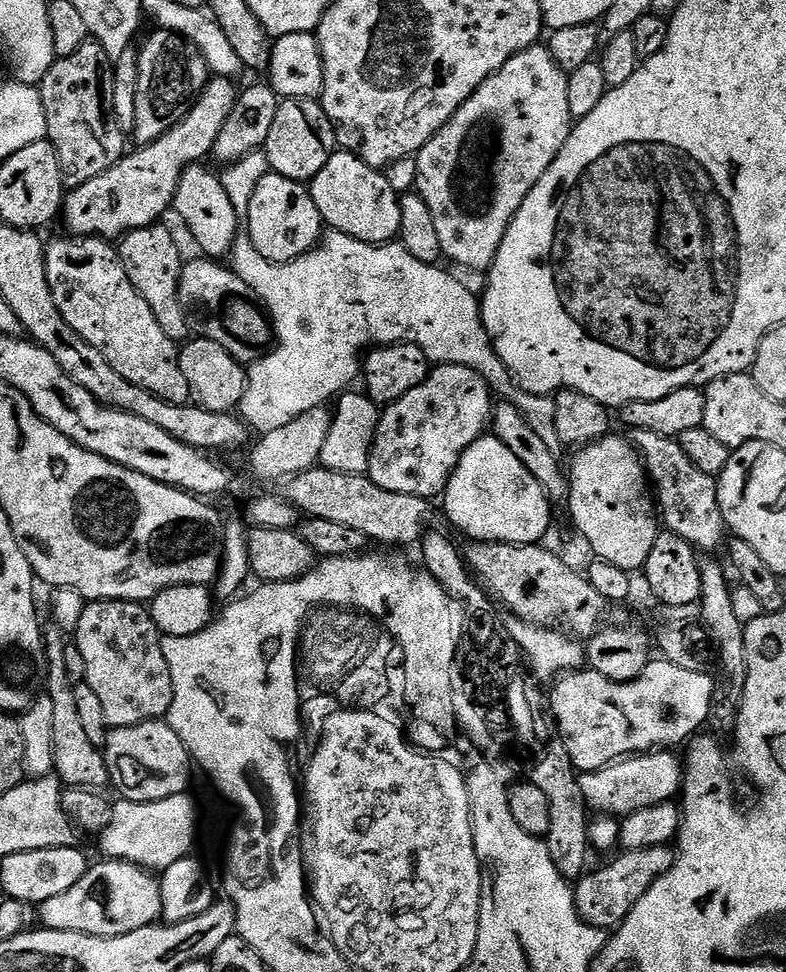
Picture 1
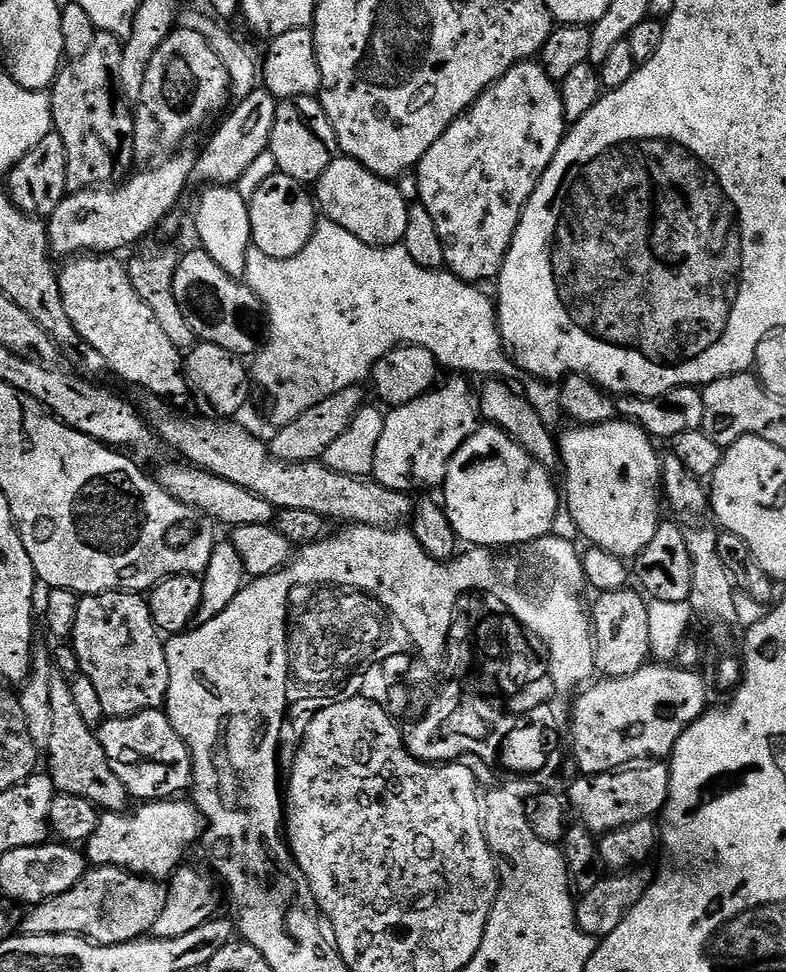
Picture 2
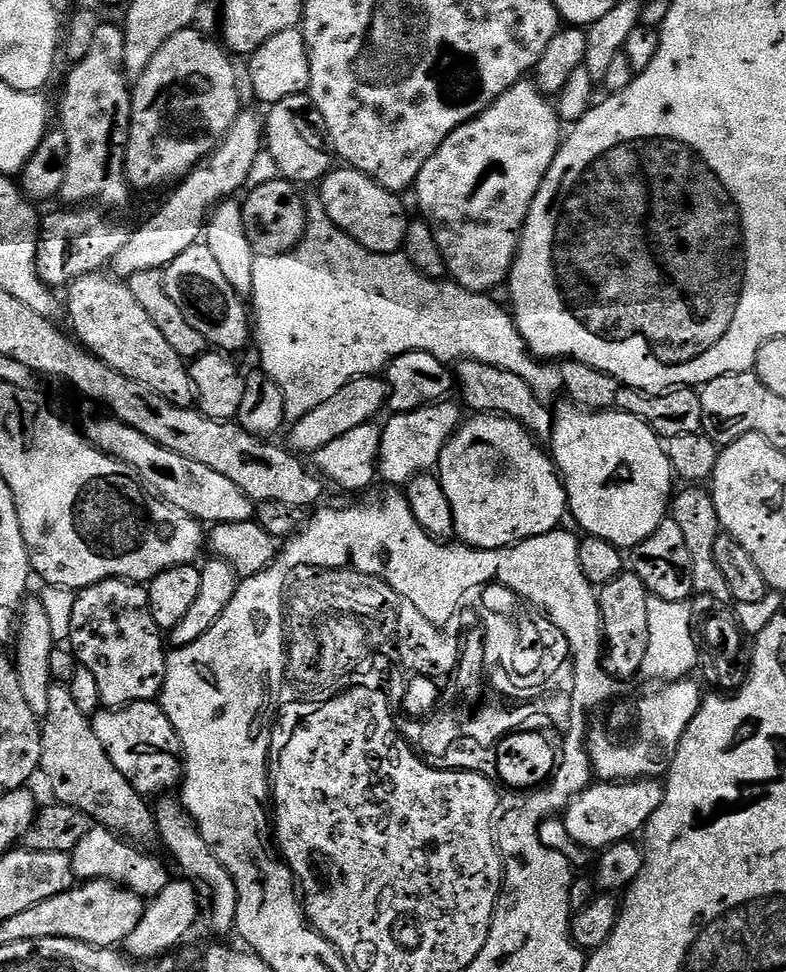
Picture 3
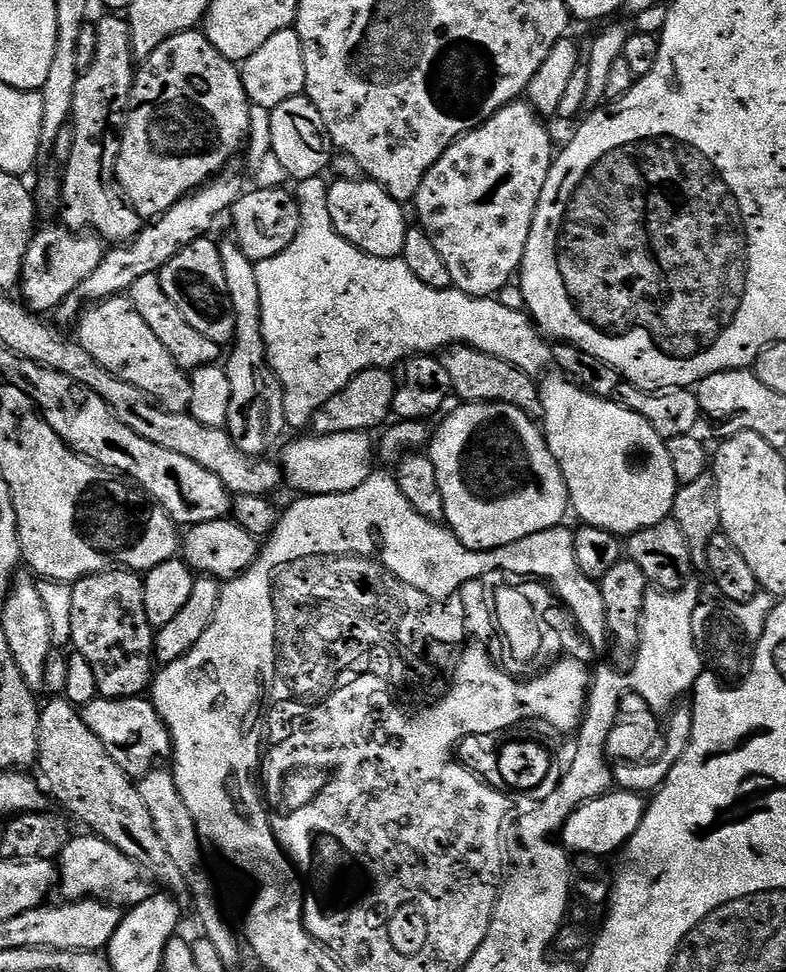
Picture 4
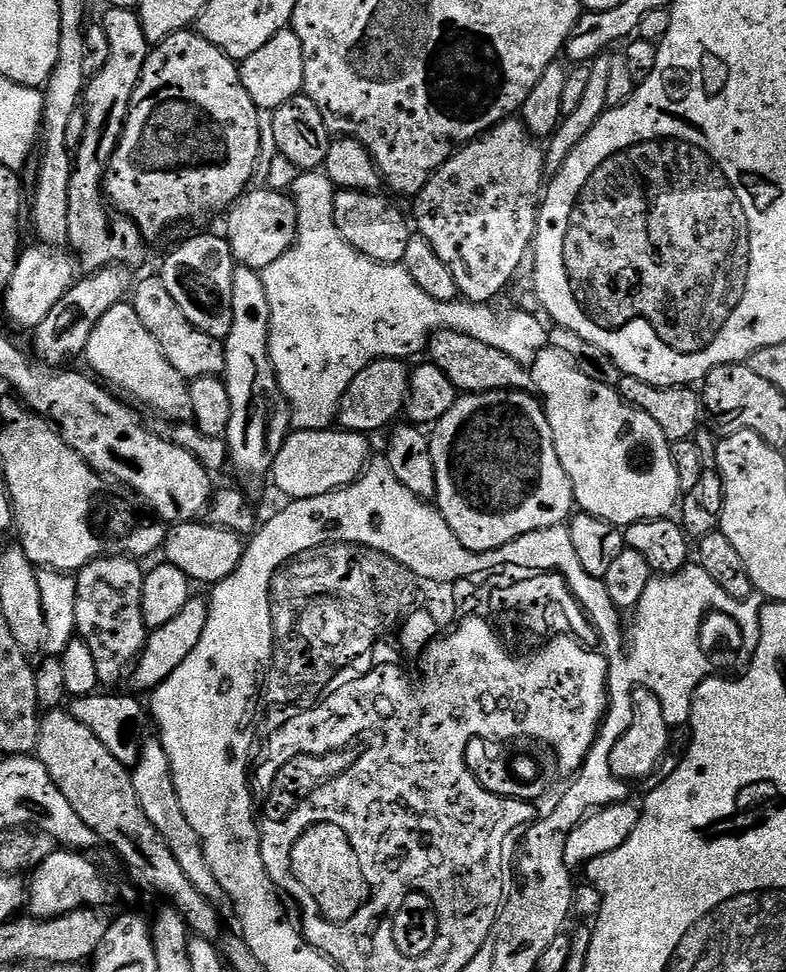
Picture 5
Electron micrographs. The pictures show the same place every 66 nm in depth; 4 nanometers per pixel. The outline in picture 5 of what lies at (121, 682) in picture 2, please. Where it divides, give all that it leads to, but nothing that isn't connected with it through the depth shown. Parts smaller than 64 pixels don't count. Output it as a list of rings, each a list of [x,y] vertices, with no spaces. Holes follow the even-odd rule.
[[[110,556],[93,560],[75,573],[76,636],[94,658],[97,678],[101,685],[116,684],[120,675],[136,663],[136,657],[148,641],[149,629],[142,618],[142,586],[145,569],[127,556]]]

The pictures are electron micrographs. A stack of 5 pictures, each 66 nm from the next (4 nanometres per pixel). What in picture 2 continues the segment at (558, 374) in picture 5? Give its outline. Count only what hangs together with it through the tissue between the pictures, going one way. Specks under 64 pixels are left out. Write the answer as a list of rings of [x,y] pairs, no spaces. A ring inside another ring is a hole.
[[[614,419],[605,424],[585,424],[569,427],[564,437],[559,437],[558,447],[562,461],[562,473],[568,479],[566,512],[572,515],[576,528],[594,548],[601,548],[628,562],[642,550],[646,550],[654,530],[662,522],[662,485],[660,483],[661,453],[656,453],[653,437],[636,424]]]

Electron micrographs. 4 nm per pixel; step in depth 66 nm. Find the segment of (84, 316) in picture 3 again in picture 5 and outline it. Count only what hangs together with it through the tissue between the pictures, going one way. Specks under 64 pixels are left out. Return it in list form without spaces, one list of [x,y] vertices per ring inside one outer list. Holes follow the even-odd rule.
[[[121,302],[102,314],[102,320],[94,326],[94,334],[90,334],[90,342],[86,342],[83,359],[88,360],[91,371],[105,385],[121,388],[125,397],[133,396],[138,403],[157,408],[162,415],[169,416],[169,421],[192,420],[189,381],[170,366],[166,354],[162,354],[162,346],[158,346],[158,338],[142,326],[142,318],[138,318],[131,303]]]

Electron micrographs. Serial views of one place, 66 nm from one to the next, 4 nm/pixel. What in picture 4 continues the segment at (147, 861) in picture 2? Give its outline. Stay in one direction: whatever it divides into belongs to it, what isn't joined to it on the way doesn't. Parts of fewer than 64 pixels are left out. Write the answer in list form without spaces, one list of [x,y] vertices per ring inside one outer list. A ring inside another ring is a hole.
[[[95,834],[84,835],[88,836],[73,835],[66,850],[58,857],[58,892],[60,888],[65,901],[102,900],[127,910],[154,895],[153,885],[144,869],[122,854],[118,846]]]

